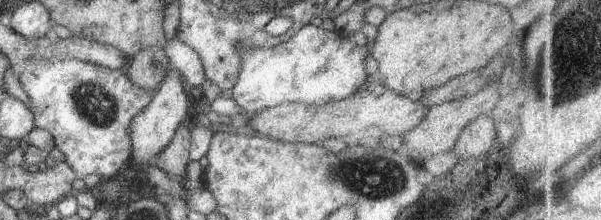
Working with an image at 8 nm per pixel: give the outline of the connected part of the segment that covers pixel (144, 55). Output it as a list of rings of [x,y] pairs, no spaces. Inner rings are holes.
[[[160,47],[140,49],[130,62],[127,77],[132,81],[132,85],[150,91],[151,95],[158,91],[162,79],[166,77],[166,71],[171,69],[169,58]]]

